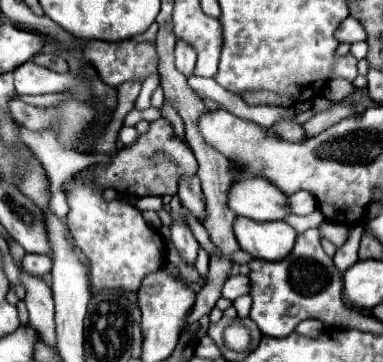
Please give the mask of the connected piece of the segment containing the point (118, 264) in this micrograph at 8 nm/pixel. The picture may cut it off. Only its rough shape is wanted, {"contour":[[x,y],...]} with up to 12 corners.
{"contour":[[70,184],[66,218],[96,290],[136,292],[164,240],[124,200]]}

